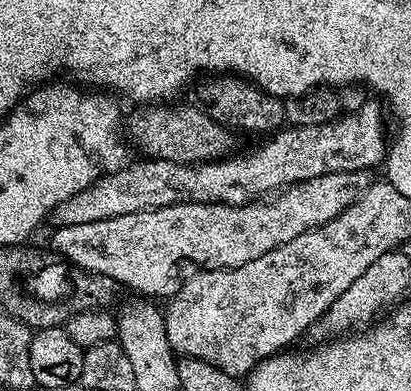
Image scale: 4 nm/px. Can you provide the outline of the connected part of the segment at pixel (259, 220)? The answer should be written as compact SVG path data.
M365 170L332 172L297 182L294 186L287 186L277 196L246 202L242 206L229 206L223 202L177 202L155 210L112 216L108 220L92 220L92 224L68 224L53 231L54 246L62 253L59 255L73 266L108 276L119 287L126 289L127 286L128 289L135 290L138 293L135 295L150 300L168 300L184 281L183 275L178 275L178 265L182 261L195 262L195 267L212 270L231 270L240 264L248 264L259 256L264 256L264 252L272 252L280 248L280 244L288 244L288 240L296 240L296 236L320 224L328 224L328 220L340 216L340 212L357 202L370 187L370 176Z

